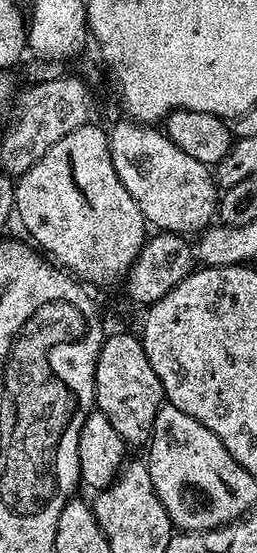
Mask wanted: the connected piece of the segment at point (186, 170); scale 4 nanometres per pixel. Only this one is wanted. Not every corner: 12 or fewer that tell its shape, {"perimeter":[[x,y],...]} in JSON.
{"perimeter":[[135,122],[116,148],[147,225],[201,233],[214,173]]}

